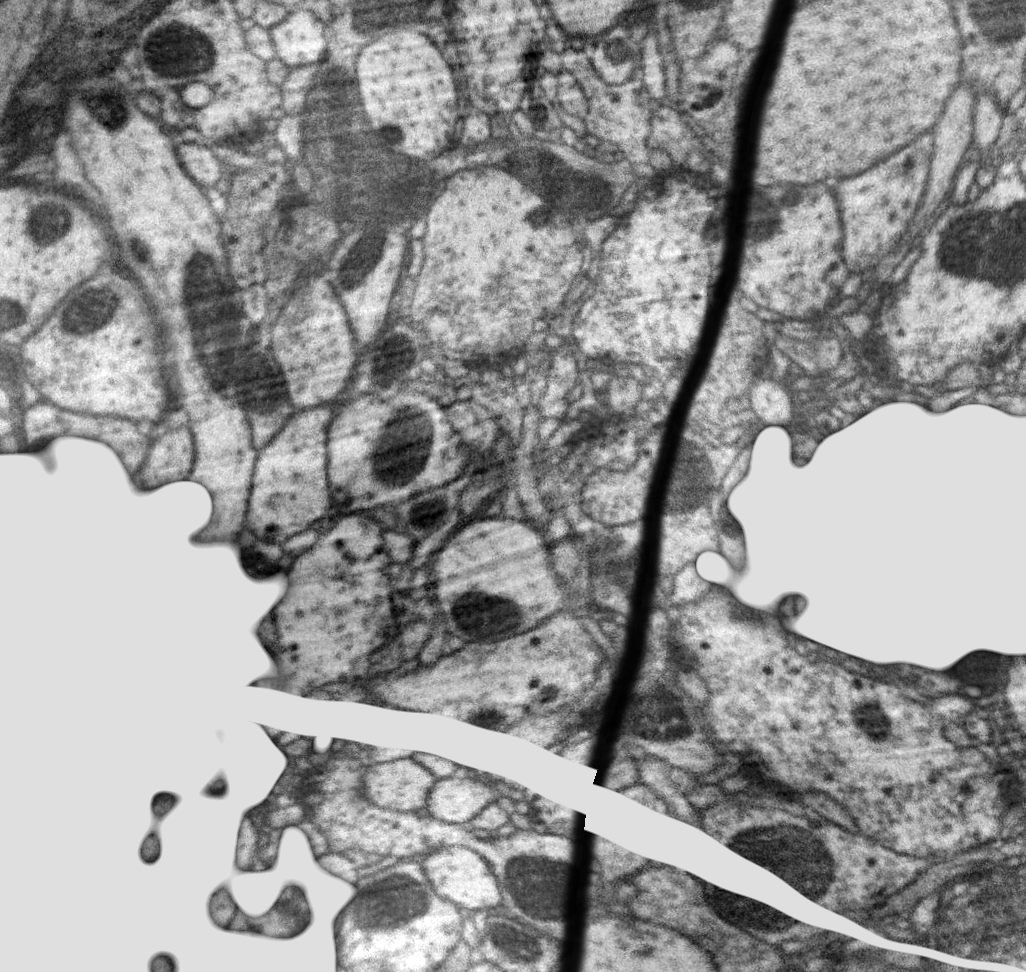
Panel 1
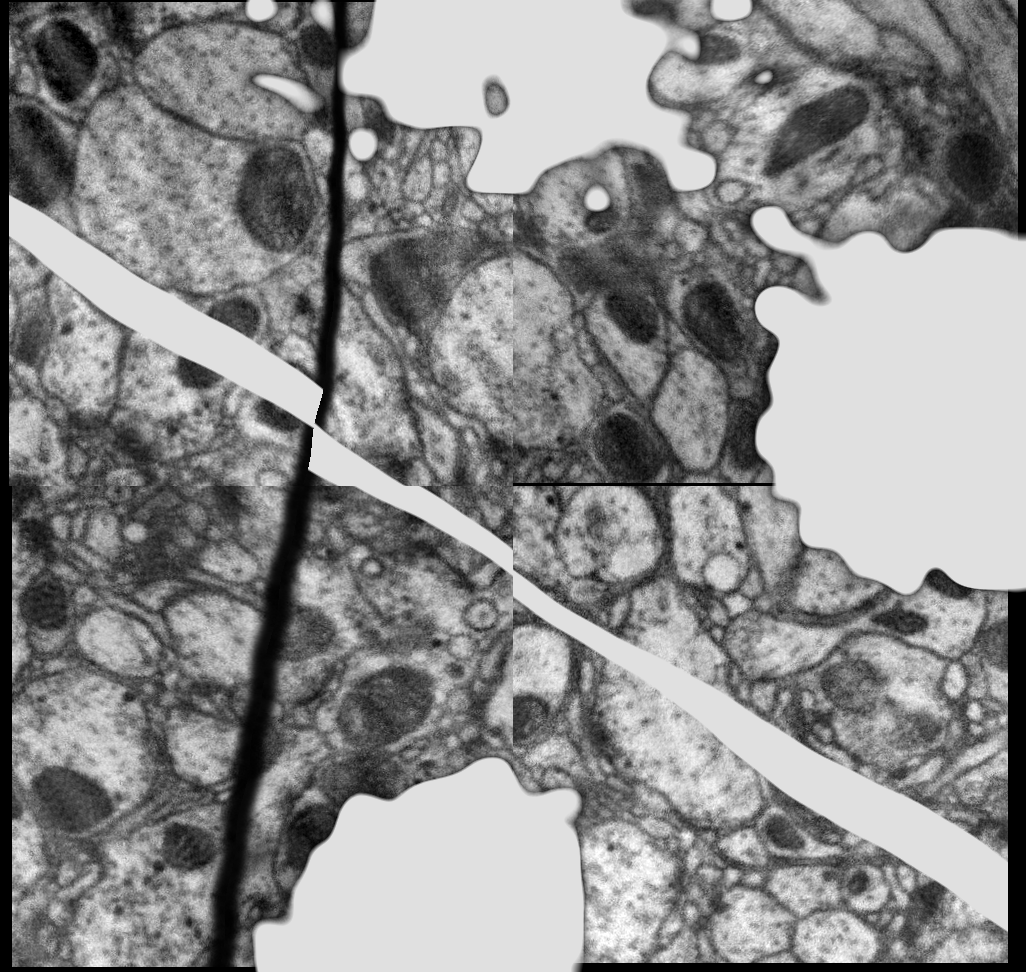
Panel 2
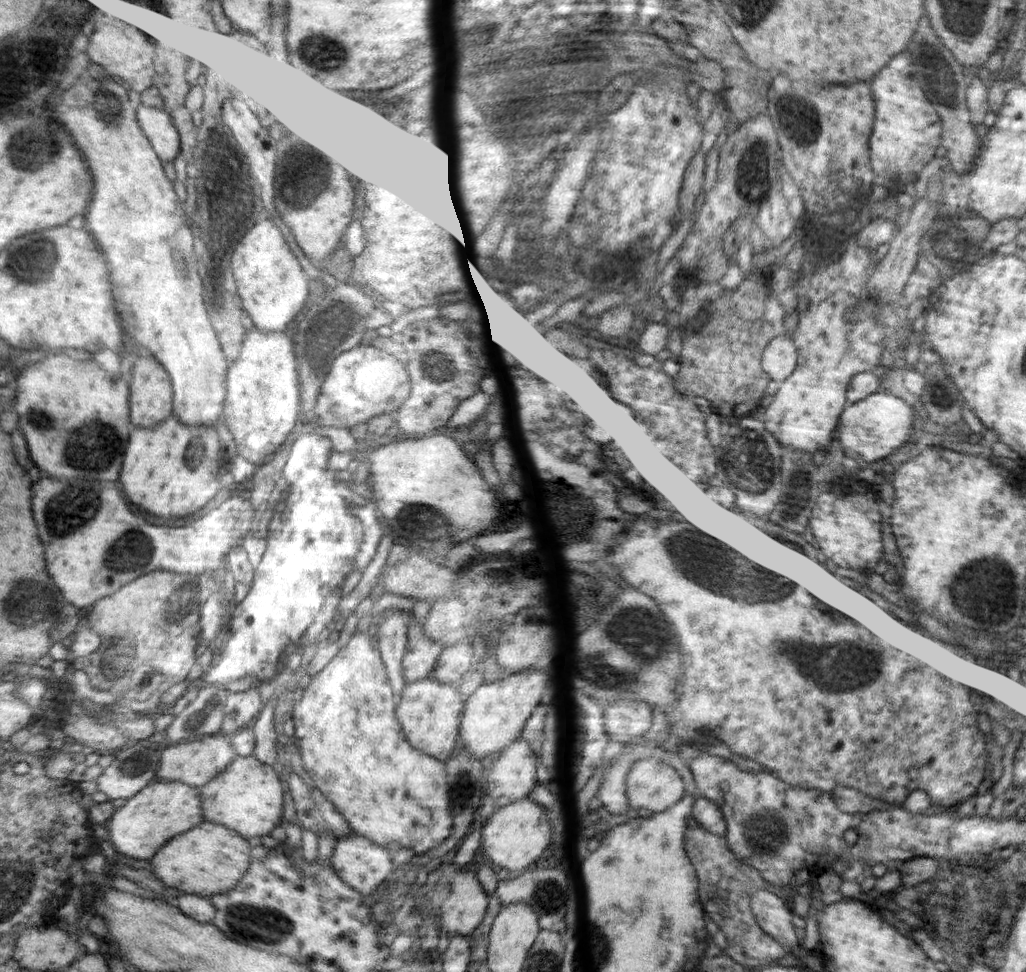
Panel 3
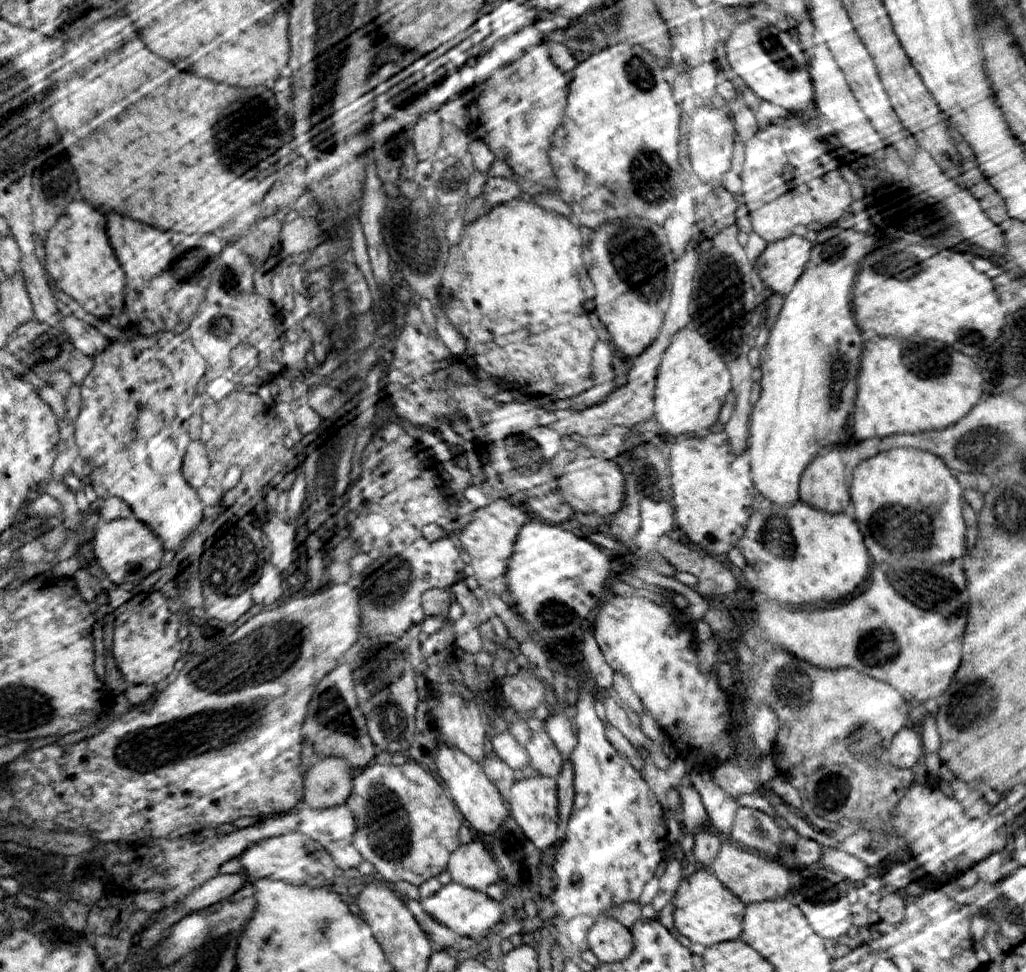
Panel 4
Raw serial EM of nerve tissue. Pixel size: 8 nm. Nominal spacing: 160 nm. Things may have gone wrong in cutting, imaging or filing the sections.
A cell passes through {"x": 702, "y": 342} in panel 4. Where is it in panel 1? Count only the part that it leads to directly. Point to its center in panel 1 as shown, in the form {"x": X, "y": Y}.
{"x": 311, "y": 338}

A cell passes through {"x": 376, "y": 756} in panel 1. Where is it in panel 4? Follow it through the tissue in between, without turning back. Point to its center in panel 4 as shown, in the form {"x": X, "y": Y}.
{"x": 541, "y": 754}

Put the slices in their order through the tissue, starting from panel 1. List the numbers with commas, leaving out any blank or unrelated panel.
1, 2, 3, 4

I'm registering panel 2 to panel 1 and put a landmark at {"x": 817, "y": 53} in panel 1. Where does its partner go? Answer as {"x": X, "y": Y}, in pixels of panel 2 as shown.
{"x": 174, "y": 173}

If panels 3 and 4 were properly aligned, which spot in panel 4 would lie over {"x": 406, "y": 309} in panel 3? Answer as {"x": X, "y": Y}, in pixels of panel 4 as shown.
{"x": 551, "y": 414}

